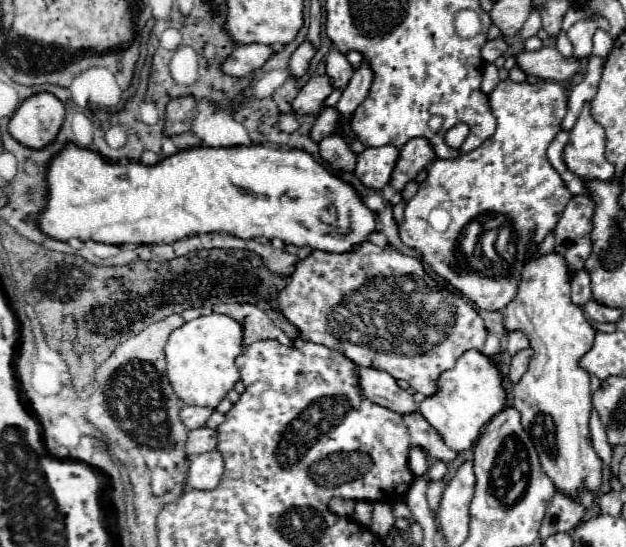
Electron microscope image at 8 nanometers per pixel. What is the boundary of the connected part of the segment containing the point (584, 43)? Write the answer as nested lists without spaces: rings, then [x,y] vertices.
[[[582,19],[582,21],[576,21],[568,31],[566,31],[566,35],[568,35],[568,39],[572,41],[572,45],[574,45],[574,57],[576,59],[588,59],[588,57],[592,57],[592,35],[594,35],[594,31],[596,29],[604,29],[604,31],[608,31],[610,29],[610,25],[608,25],[608,21],[586,21],[586,19]]]

